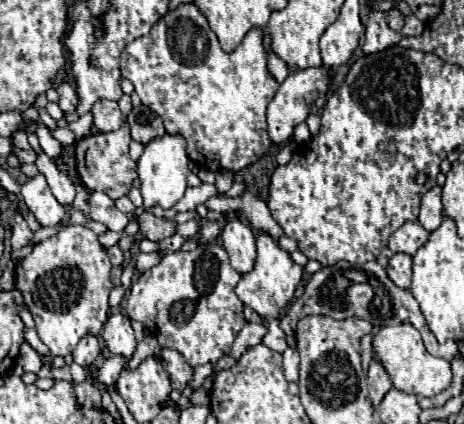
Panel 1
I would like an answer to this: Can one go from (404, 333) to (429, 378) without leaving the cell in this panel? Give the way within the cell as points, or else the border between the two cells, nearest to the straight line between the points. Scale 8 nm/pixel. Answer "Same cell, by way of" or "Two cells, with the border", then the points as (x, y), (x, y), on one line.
Same cell, by way of (427, 374)

